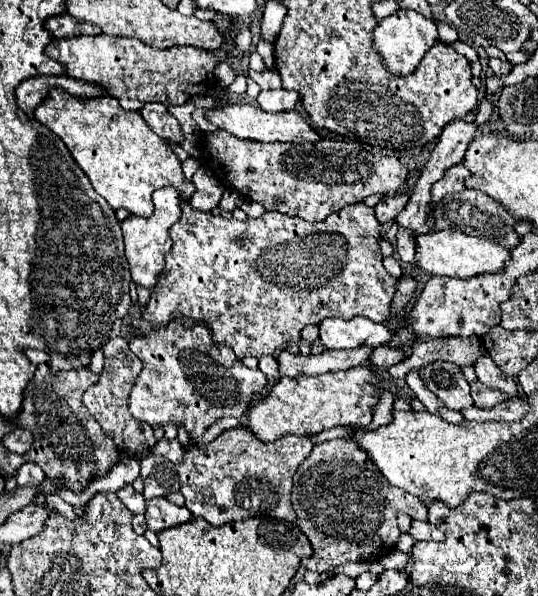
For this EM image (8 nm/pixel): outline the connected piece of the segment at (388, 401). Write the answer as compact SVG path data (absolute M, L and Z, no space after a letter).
M382 392L380 400L378 400L378 406L374 406L372 424L368 424L366 427L356 426L356 428L360 428L360 430L376 430L380 426L386 426L386 418L392 416L392 402L394 402L394 396L390 392Z

